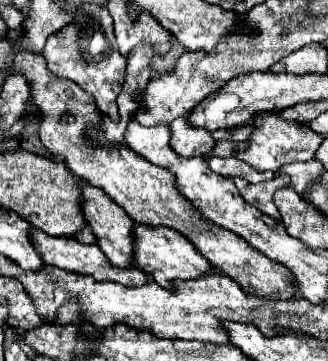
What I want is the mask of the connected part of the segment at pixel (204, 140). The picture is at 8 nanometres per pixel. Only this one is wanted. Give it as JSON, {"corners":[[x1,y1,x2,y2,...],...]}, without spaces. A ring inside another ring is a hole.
{"corners":[[187,116,175,118,171,122,173,128,173,138,171,138,171,146,173,150,177,150,177,154,189,158,189,156,205,156,211,154,215,148,215,140,211,136,209,130,201,128,201,126,193,126,189,124]]}

